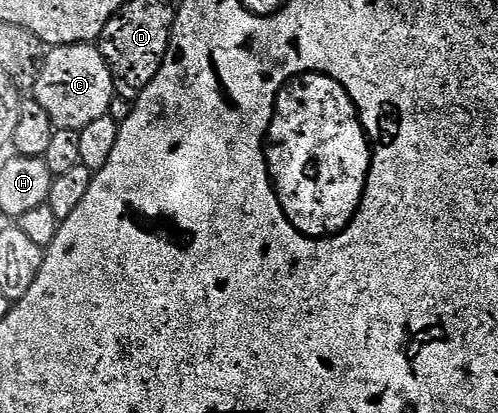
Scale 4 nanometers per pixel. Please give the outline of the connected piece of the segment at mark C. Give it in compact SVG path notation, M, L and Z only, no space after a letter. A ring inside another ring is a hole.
M58 44L45 53L41 72L31 85L36 107L49 115L54 129L74 128L80 130L91 126L95 118L110 115L115 89L113 75L100 47L87 44Z

